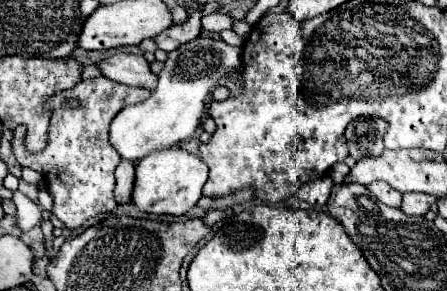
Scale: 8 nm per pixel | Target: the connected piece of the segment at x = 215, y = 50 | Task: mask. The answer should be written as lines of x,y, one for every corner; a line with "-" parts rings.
199,36
171,52
165,68
159,72
159,86
149,100
137,106
123,108
111,122
109,142
121,158
137,162
155,150
165,150
193,136
207,108
207,92
217,90
217,80
225,78
227,68
241,66
241,48
229,46
223,40

